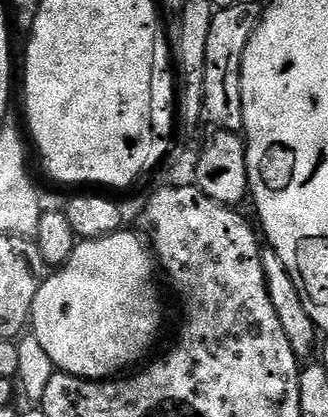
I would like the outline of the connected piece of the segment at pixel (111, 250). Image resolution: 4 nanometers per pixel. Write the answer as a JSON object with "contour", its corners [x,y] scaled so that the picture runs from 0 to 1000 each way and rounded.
{"contour":[[[375,549],[341,559],[329,568],[305,568],[302,573],[253,573],[229,590],[220,616],[207,616],[207,626],[189,633],[186,643],[168,647],[165,659],[152,659],[125,671],[116,681],[116,700],[110,703],[110,722],[91,743],[88,782],[98,787],[98,801],[110,808],[110,818],[122,818],[122,827],[146,847],[146,856],[159,856],[168,882],[210,899],[229,899],[247,909],[345,909],[369,902],[381,880],[396,880],[405,871],[430,873],[448,859],[445,849],[470,832],[470,820],[482,813],[482,801],[494,794],[494,717],[482,710],[482,688],[470,681],[470,650],[476,659],[476,621],[463,609],[460,595],[451,590],[448,576],[433,573],[421,564],[405,564],[393,549]]]}

